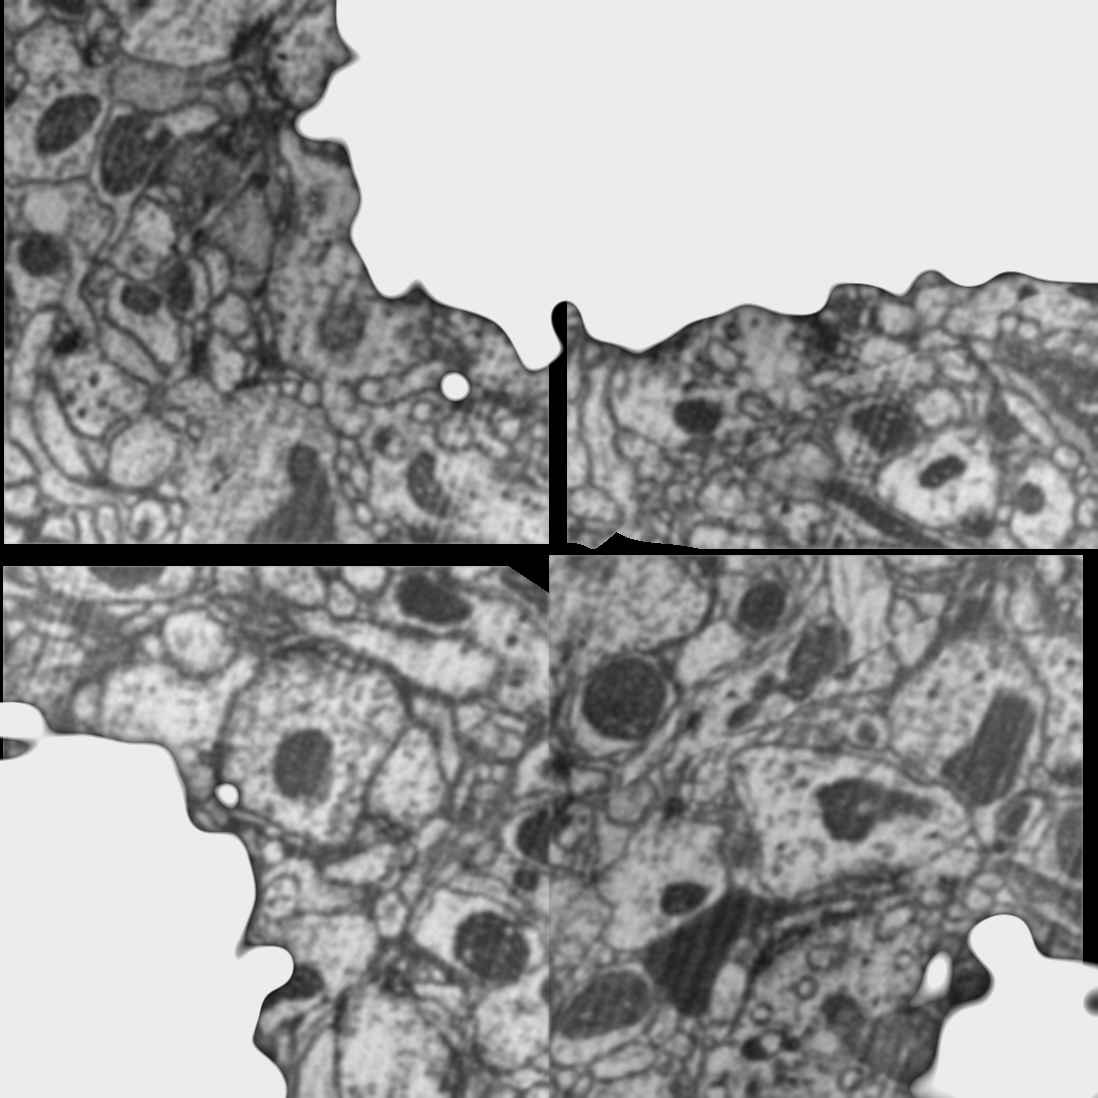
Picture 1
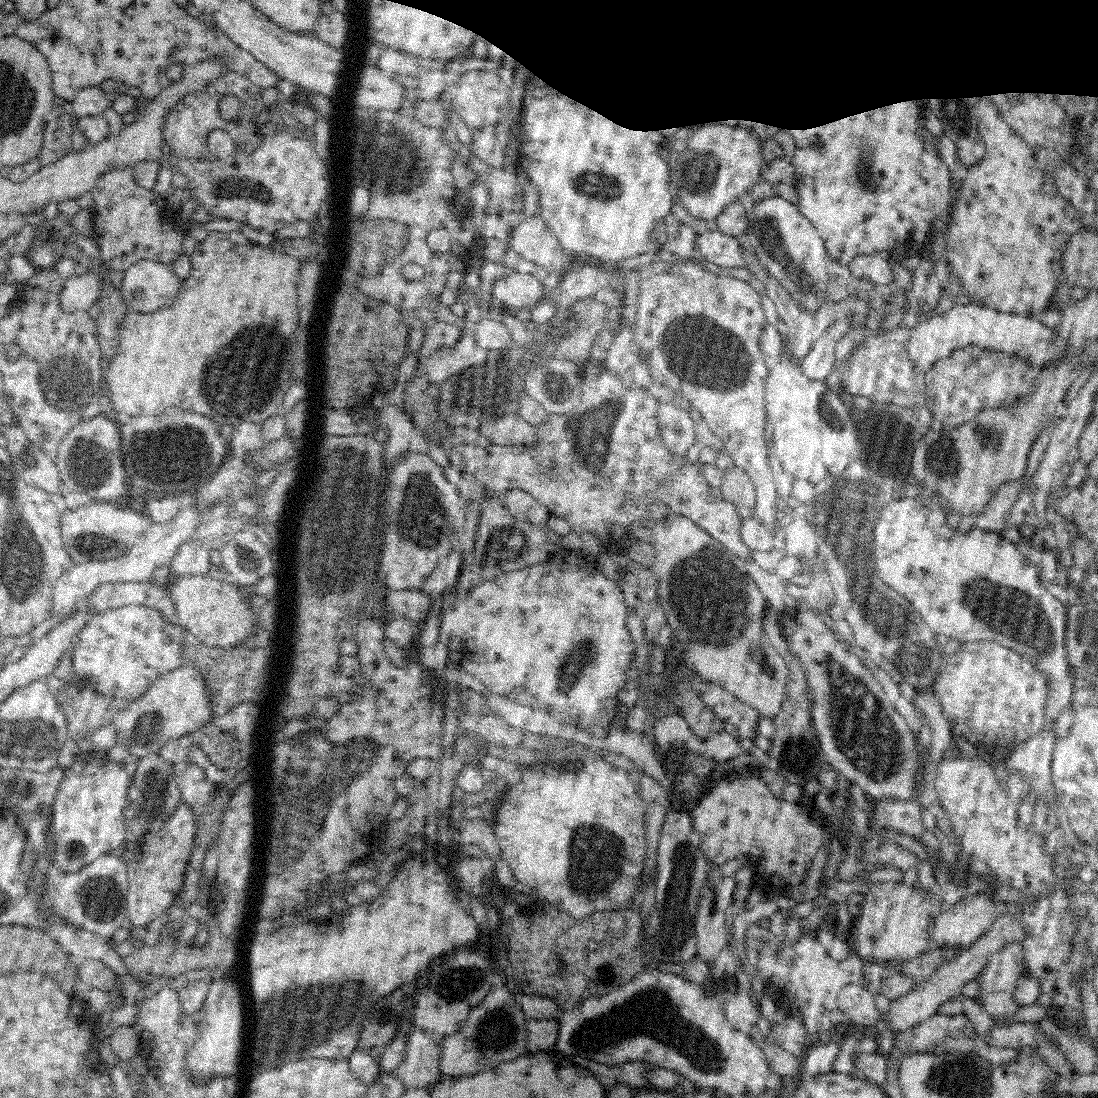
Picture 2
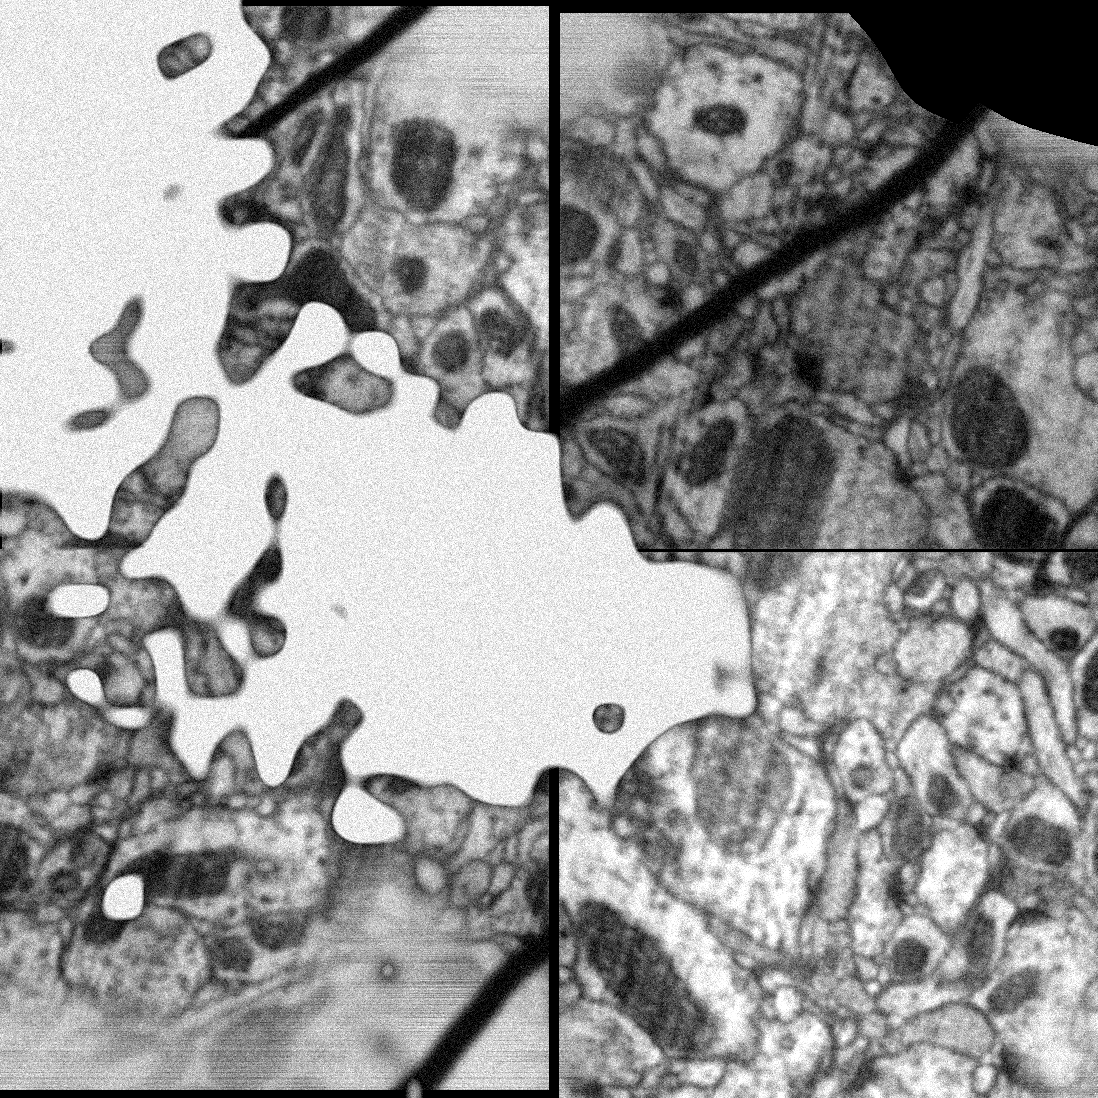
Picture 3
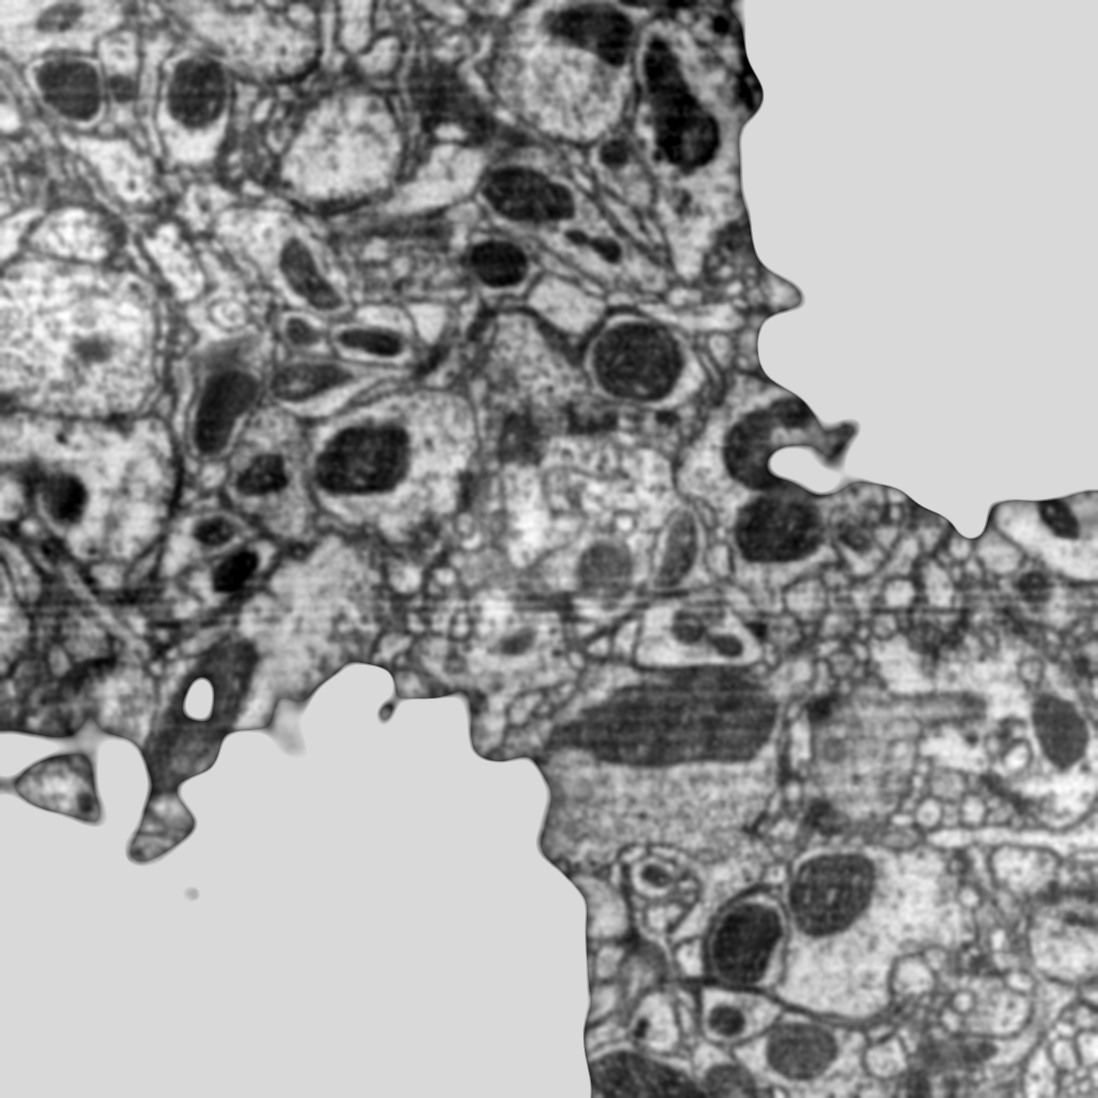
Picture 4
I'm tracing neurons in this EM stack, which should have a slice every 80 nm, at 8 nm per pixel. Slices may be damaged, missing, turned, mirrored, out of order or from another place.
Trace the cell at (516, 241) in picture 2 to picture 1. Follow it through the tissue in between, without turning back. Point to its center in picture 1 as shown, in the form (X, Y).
(937, 404)

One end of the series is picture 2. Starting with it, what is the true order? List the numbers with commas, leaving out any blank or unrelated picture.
2, 3, 4, 1

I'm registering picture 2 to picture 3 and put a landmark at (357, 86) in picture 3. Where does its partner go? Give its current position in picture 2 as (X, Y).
(681, 825)

